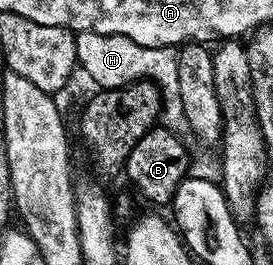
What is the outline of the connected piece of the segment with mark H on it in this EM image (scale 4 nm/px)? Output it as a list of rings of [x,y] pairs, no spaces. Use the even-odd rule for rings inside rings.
[[[78,32],[75,37],[76,63],[104,88],[123,88],[137,80],[150,80],[158,85],[163,106],[160,112],[160,125],[171,132],[180,134],[189,130],[188,122],[179,98],[176,47],[143,47],[123,35],[103,36],[96,32]]]

